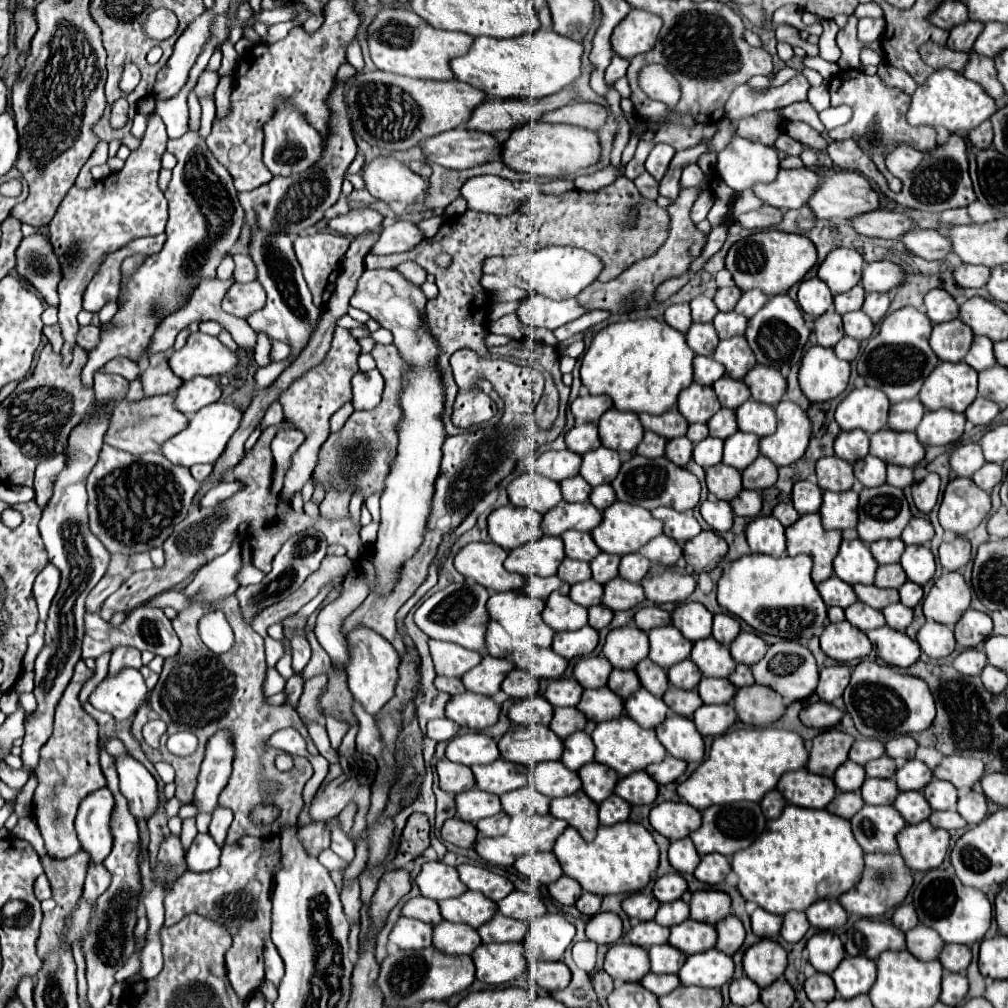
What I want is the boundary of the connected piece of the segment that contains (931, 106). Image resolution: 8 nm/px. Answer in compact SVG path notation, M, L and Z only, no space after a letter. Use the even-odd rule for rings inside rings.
M938 69L934 71L924 85L920 85L914 91L910 111L908 111L908 123L928 125L928 127L946 127L950 133L958 133L962 137L968 137L968 131L978 127L982 121L990 119L996 113L994 99L974 81L968 81L964 75L954 73L952 69Z

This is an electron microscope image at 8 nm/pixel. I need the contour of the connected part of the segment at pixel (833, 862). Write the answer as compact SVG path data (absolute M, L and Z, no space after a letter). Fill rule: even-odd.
M786 805L778 819L766 823L766 831L750 849L734 853L732 869L738 875L738 891L746 901L784 915L792 909L806 911L814 901L838 899L850 891L862 877L862 857L864 851L852 835L848 819L838 819L826 809Z

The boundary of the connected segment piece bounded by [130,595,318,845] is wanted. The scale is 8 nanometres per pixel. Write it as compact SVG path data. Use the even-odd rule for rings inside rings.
M228 595L226 599L218 601L218 605L224 613L226 619L234 631L234 645L228 653L216 655L212 651L208 651L208 647L202 643L200 635L198 635L198 621L200 617L206 613L208 605L202 605L198 599L190 599L188 607L184 611L178 613L178 617L172 621L174 631L178 633L182 647L178 657L170 657L164 661L164 669L160 673L160 679L156 683L156 687L150 691L150 697L146 701L146 705L136 713L136 717L132 719L132 735L134 739L140 743L142 751L146 753L146 757L156 763L156 761L166 761L174 767L176 771L176 797L184 803L188 803L194 797L194 789L198 783L198 771L200 771L200 763L204 759L204 747L206 741L218 731L218 729L230 729L232 731L232 741L234 741L234 771L232 777L228 781L228 785L222 789L220 793L220 805L232 809L234 813L234 821L228 829L228 837L226 843L234 843L240 837L252 835L252 837L260 837L260 839L268 839L268 837L276 837L280 827L284 825L292 825L298 821L298 815L304 807L304 799L302 799L302 789L306 785L306 781L314 775L312 765L306 757L292 757L294 759L294 767L290 771L278 771L274 765L274 757L278 755L278 749L272 749L266 745L266 741L270 739L272 733L276 733L278 729L284 727L294 727L308 743L308 753L316 755L318 749L312 743L304 723L300 721L298 713L294 707L288 705L270 705L266 703L266 695L262 689L264 677L266 677L266 661L264 661L264 639L242 621L240 615L240 605L238 599L234 595ZM152 719L162 719L168 725L168 735L178 733L178 731L190 731L198 737L198 749L188 755L188 757L176 757L172 753L166 751L156 751L150 749L144 739L142 739L142 727L146 721ZM270 781L280 785L280 789L274 795L266 795L262 789L262 783ZM260 803L274 803L276 807L280 807L282 817L278 817L272 825L268 827L258 827L254 823L250 823L250 811L260 805Z

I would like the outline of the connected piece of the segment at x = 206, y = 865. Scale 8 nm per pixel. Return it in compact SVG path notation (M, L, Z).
M198 833L196 839L192 841L188 853L186 853L186 861L188 861L188 869L202 873L202 871L210 871L218 867L220 861L220 847L216 845L216 841L212 839L210 833Z

